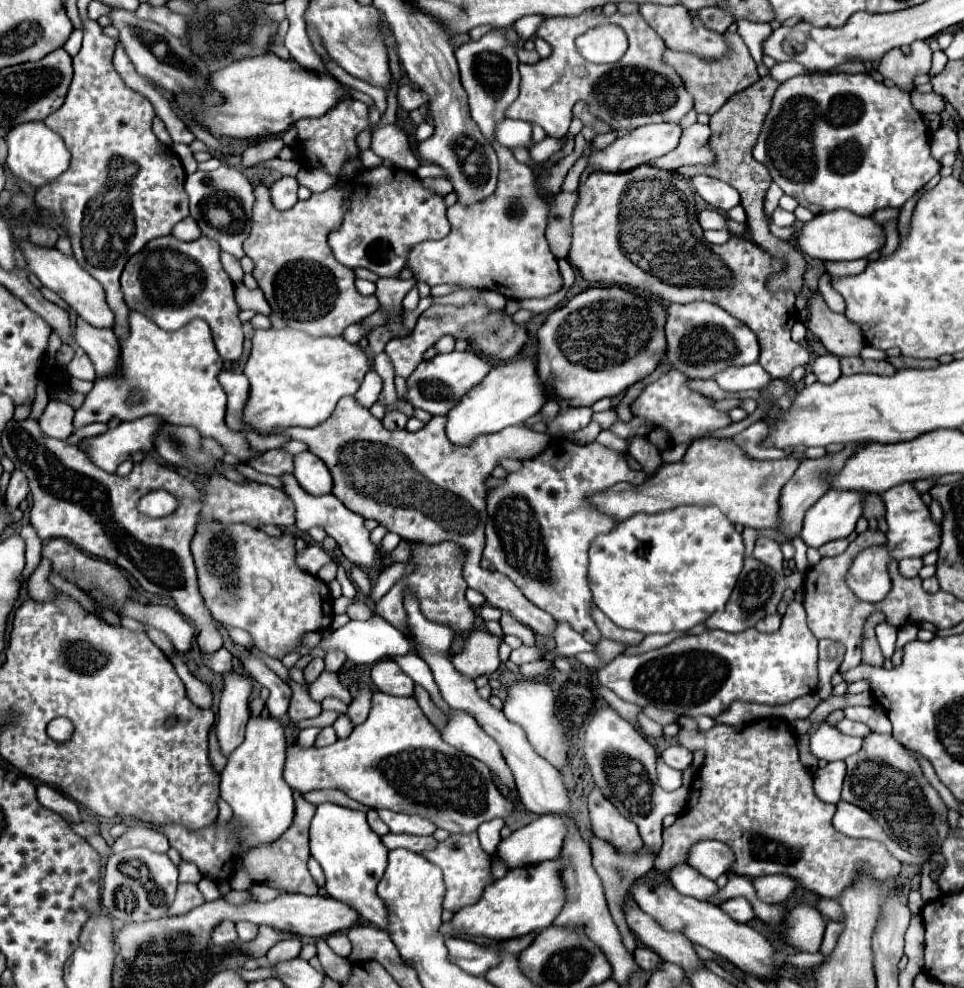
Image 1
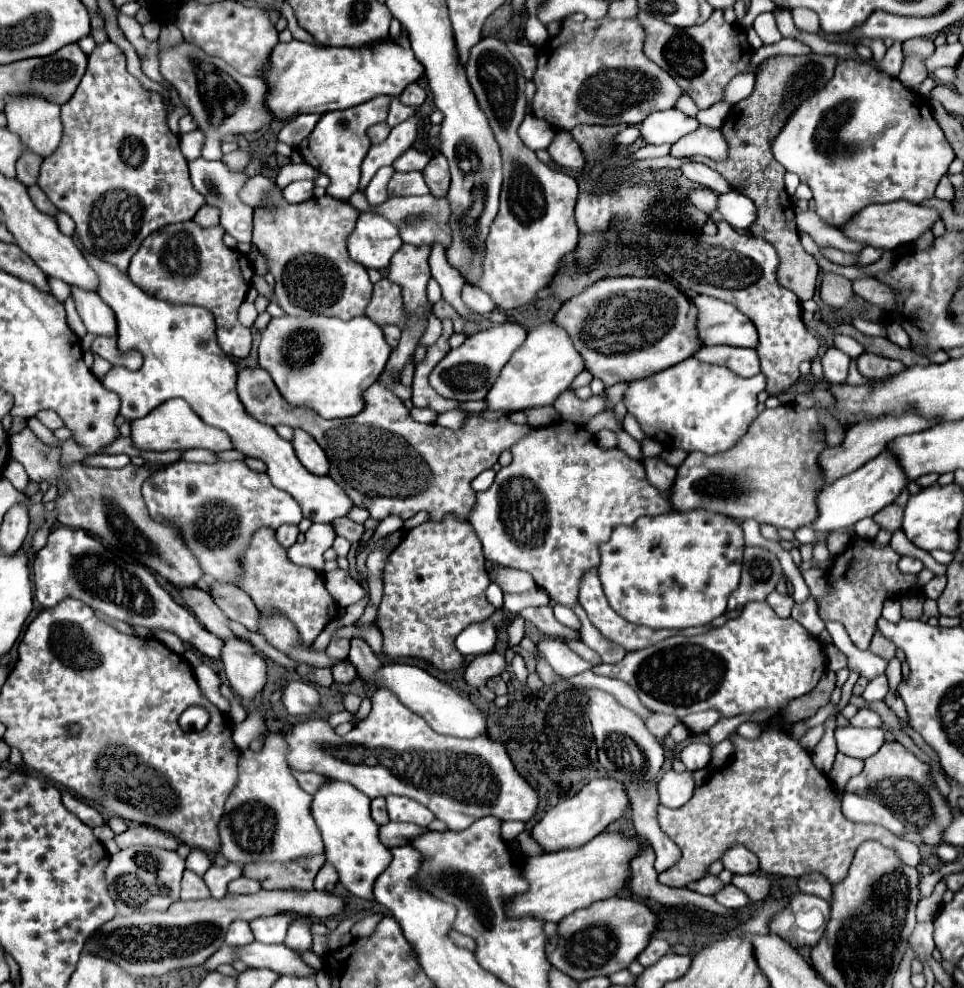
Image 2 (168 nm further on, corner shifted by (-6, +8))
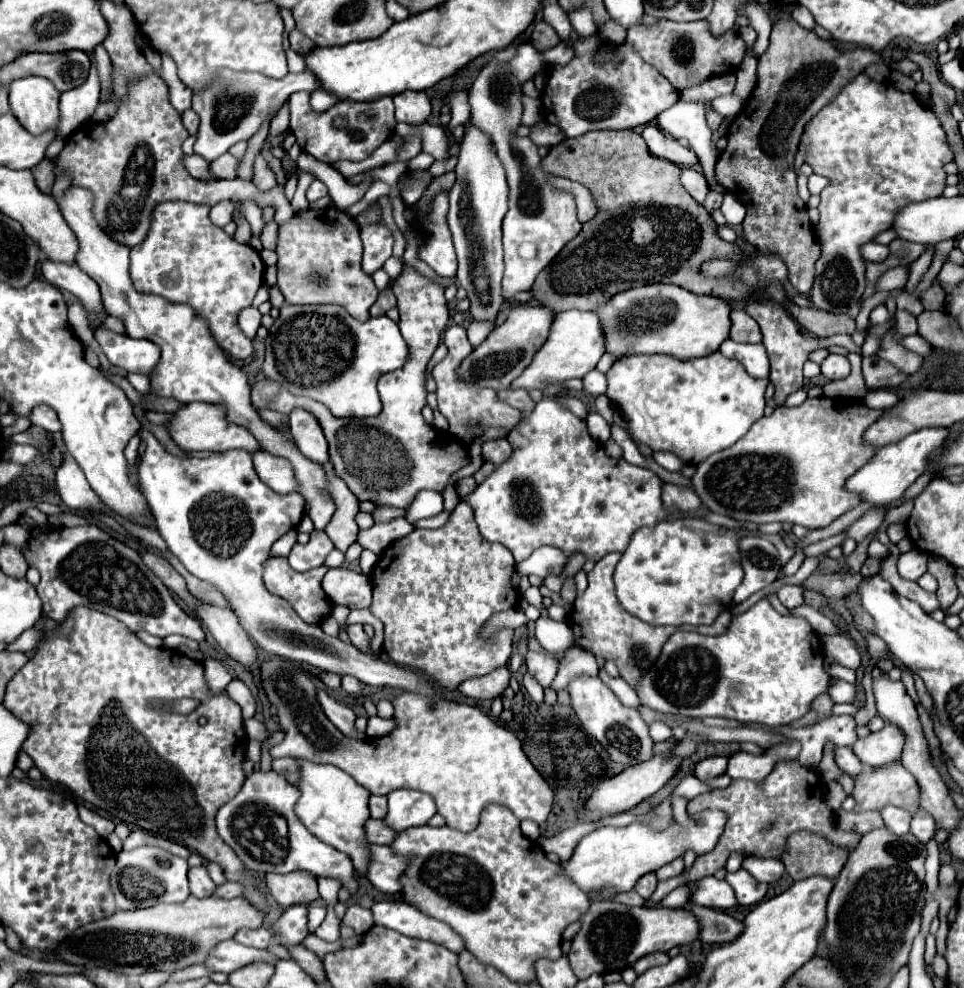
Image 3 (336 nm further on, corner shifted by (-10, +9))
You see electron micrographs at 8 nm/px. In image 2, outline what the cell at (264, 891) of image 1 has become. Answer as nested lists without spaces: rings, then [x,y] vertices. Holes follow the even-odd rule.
[[[239,877],[239,879],[235,879],[235,881],[231,881],[229,883],[229,893],[243,893],[243,895],[251,895],[251,893],[257,893],[257,891],[261,891],[261,885],[259,885],[259,881],[255,881],[255,879],[247,879],[247,877]]]

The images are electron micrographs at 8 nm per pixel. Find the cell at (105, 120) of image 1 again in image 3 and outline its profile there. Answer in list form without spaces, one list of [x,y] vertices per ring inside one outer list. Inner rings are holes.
[[[153,74],[153,76],[143,76],[139,80],[135,80],[135,84],[129,86],[129,98],[121,100],[115,94],[111,94],[109,100],[119,104],[119,110],[113,118],[109,118],[107,122],[101,124],[83,124],[67,142],[65,150],[55,158],[57,164],[57,174],[61,172],[61,168],[67,168],[73,176],[73,186],[83,186],[89,188],[95,194],[95,218],[99,222],[99,226],[113,238],[119,240],[121,244],[127,246],[137,246],[141,244],[141,240],[145,240],[147,230],[149,230],[149,214],[151,210],[167,200],[187,200],[187,202],[195,202],[195,204],[211,204],[215,206],[221,200],[255,200],[259,204],[259,208],[265,206],[275,206],[275,222],[277,224],[285,224],[287,220],[291,220],[291,216],[295,214],[289,200],[283,194],[281,186],[275,186],[269,192],[261,192],[257,190],[257,186],[249,180],[195,180],[183,166],[183,152],[181,152],[181,144],[183,140],[189,136],[189,132],[183,128],[181,122],[181,114],[171,106],[169,102],[169,88],[163,82],[161,76]]]

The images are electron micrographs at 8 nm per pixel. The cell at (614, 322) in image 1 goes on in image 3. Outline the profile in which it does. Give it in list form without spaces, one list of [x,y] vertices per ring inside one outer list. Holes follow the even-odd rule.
[[[649,284],[609,298],[595,310],[603,322],[607,352],[617,358],[629,354],[669,354],[679,360],[709,356],[727,338],[731,328],[729,302],[701,296],[675,284]]]

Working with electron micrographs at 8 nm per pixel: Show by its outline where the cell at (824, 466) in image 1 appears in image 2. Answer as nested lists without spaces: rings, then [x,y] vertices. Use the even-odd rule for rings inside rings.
[[[909,411],[901,417],[879,417],[879,419],[871,419],[871,421],[865,421],[861,425],[853,425],[847,429],[847,437],[845,441],[839,445],[839,447],[827,447],[819,459],[817,459],[817,465],[823,473],[823,483],[825,485],[831,485],[833,481],[837,481],[839,477],[845,477],[845,473],[853,473],[855,469],[859,469],[861,465],[865,465],[867,461],[875,459],[879,453],[883,453],[885,445],[889,441],[893,441],[895,437],[899,435],[911,435],[911,433],[919,433],[919,431],[925,431],[929,429],[933,423],[919,417],[917,413]]]

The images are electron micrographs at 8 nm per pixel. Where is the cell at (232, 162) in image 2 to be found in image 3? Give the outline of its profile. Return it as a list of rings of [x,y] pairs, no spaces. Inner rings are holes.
[[[223,154],[217,160],[211,162],[211,176],[215,178],[235,178],[235,170],[237,170],[239,160],[231,154]]]

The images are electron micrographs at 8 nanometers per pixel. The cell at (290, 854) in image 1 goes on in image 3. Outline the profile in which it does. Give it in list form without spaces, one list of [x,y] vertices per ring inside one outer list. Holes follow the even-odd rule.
[[[289,872],[289,874],[267,874],[265,884],[271,896],[281,906],[295,906],[313,902],[319,898],[317,878],[309,872]]]

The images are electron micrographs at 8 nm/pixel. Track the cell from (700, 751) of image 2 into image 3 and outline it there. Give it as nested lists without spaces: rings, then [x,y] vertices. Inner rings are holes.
[[[713,756],[713,758],[705,758],[695,766],[695,776],[699,780],[709,780],[715,776],[725,774],[727,770],[727,758],[725,756]]]

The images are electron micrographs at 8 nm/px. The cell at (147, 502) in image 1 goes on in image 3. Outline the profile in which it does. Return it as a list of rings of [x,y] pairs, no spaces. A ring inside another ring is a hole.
[[[143,432],[143,440],[147,442],[147,450],[141,454],[137,464],[137,476],[139,486],[149,502],[151,514],[155,516],[155,524],[163,540],[167,542],[169,550],[181,560],[181,564],[199,580],[205,580],[213,584],[229,602],[233,612],[237,614],[239,622],[243,624],[245,632],[251,636],[251,640],[265,652],[293,660],[293,662],[307,662],[311,666],[317,666],[325,672],[333,672],[339,676],[351,674],[359,678],[361,682],[369,686],[393,686],[401,688],[413,694],[425,694],[429,698],[441,698],[433,686],[417,676],[415,672],[409,672],[401,666],[387,664],[383,660],[375,660],[363,652],[359,652],[353,644],[341,642],[337,636],[329,636],[321,630],[319,624],[305,624],[297,612],[291,608],[291,604],[279,596],[273,596],[263,586],[263,564],[269,558],[271,544],[279,540],[283,534],[287,534],[291,528],[297,528],[303,514],[305,514],[305,500],[301,494],[277,494],[263,484],[253,468],[251,452],[247,450],[227,450],[217,452],[209,458],[179,458],[173,456],[163,448],[163,444],[151,436],[151,432]]]

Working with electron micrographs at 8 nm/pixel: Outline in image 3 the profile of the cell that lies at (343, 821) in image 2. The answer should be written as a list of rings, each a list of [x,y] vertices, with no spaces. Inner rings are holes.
[[[295,758],[297,768],[299,768],[299,782],[297,788],[301,792],[297,804],[295,804],[295,814],[297,818],[325,844],[345,852],[359,874],[367,872],[367,862],[369,862],[369,850],[367,850],[367,838],[363,834],[365,822],[369,820],[369,790],[359,786],[349,774],[339,770],[337,766],[329,764],[315,764],[303,758]]]

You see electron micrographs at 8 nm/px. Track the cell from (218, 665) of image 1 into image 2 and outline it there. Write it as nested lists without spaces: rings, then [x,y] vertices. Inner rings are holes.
[[[55,527],[49,533],[47,545],[37,551],[33,561],[33,583],[35,597],[45,609],[55,607],[65,597],[73,597],[129,625],[139,625],[145,629],[167,629],[209,659],[221,657],[223,639],[209,633],[201,623],[197,625],[195,615],[189,609],[177,605],[173,597],[155,581],[151,571],[147,571],[143,565],[121,561],[99,539],[83,529]]]

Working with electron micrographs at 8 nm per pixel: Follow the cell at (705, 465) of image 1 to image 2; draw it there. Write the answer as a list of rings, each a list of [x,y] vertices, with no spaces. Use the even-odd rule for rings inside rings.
[[[791,403],[765,409],[731,449],[715,455],[699,451],[687,455],[669,491],[671,507],[677,511],[701,507],[733,519],[755,519],[791,531],[811,525],[817,517],[815,497],[823,489],[817,455],[827,447],[825,441],[811,439],[815,427],[819,427],[819,421],[813,407],[801,409]]]

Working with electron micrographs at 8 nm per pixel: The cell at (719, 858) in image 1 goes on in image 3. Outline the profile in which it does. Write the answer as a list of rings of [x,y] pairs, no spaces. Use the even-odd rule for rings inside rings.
[[[747,858],[743,868],[759,882],[777,882],[785,874],[785,866],[779,858]]]

